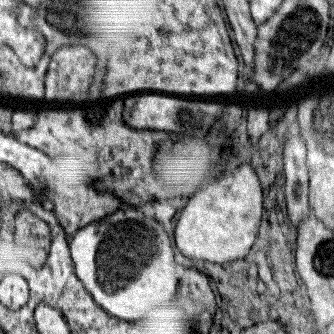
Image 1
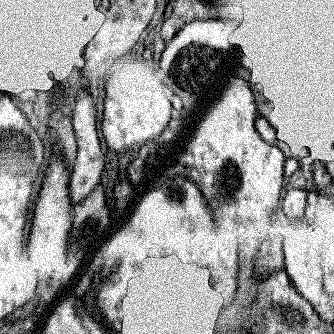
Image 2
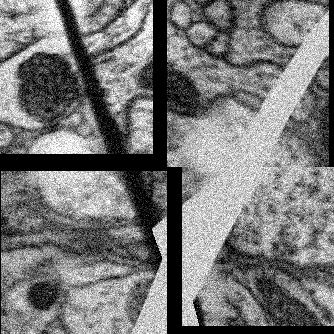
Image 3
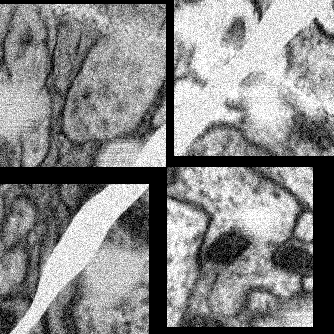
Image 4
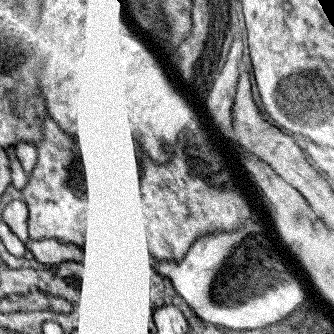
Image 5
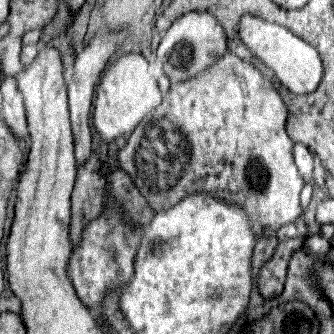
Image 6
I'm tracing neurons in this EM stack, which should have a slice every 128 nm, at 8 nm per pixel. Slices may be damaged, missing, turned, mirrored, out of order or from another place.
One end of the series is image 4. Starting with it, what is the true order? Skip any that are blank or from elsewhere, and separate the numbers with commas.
4, 1, 3, 5, 2, 6

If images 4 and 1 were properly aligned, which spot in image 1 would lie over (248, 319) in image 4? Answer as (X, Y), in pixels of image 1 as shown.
(62, 52)

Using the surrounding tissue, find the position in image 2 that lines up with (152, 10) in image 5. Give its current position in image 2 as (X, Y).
(79, 302)

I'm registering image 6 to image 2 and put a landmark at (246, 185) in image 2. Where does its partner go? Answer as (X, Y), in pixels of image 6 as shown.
(271, 194)

